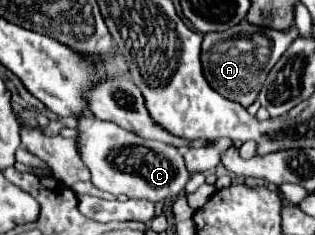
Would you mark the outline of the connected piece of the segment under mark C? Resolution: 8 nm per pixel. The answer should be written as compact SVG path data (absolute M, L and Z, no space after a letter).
M83 116L77 120L77 132L79 134L75 142L85 166L91 170L93 184L115 196L127 194L129 198L145 198L151 202L159 202L181 194L191 176L185 168L183 156L177 152L175 146L145 140L137 134L119 128L113 122Z

